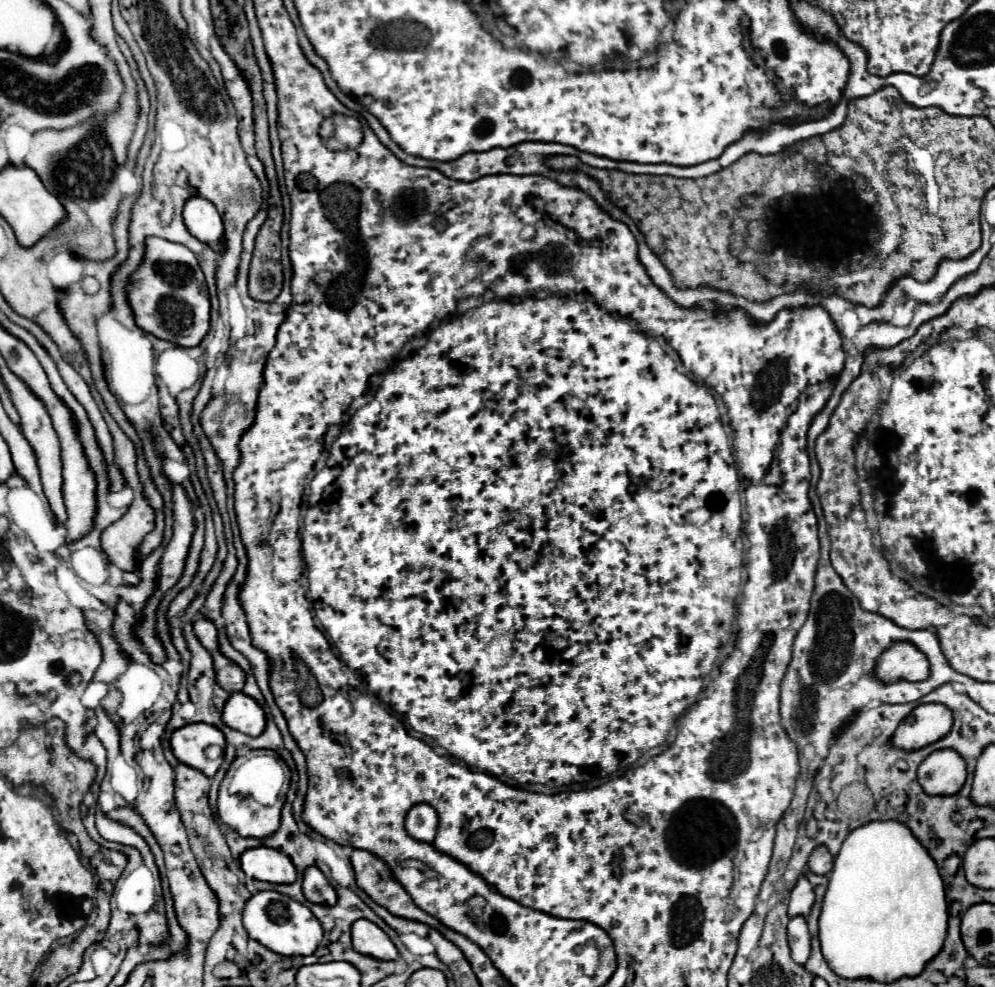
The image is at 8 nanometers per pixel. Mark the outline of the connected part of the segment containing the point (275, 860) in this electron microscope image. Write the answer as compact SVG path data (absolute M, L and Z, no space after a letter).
M251 848L241 856L239 862L247 878L271 884L293 884L297 878L293 862L275 848Z

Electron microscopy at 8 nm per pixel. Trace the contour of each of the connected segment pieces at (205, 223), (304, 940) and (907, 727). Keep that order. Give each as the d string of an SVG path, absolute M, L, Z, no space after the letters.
M191 196L183 206L183 220L195 238L199 238L209 246L221 248L223 222L219 212L209 200L201 196Z
M273 890L259 892L245 904L243 926L249 938L257 940L265 948L281 956L309 956L317 950L319 942L323 940L323 928L313 916L313 912L307 906L295 902L293 898Z
M943 704L917 706L897 728L893 744L903 750L919 750L949 734L953 712Z

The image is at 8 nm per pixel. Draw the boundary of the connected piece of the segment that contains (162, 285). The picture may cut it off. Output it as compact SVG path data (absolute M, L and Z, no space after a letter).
M145 238L145 256L125 286L135 324L171 344L197 346L209 332L209 292L195 254L183 244Z

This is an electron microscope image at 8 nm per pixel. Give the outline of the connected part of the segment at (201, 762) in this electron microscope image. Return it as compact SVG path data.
M185 724L171 734L171 750L173 754L187 766L205 772L205 776L215 776L221 760L207 760L205 748L217 744L225 748L225 736L219 728L211 724Z

